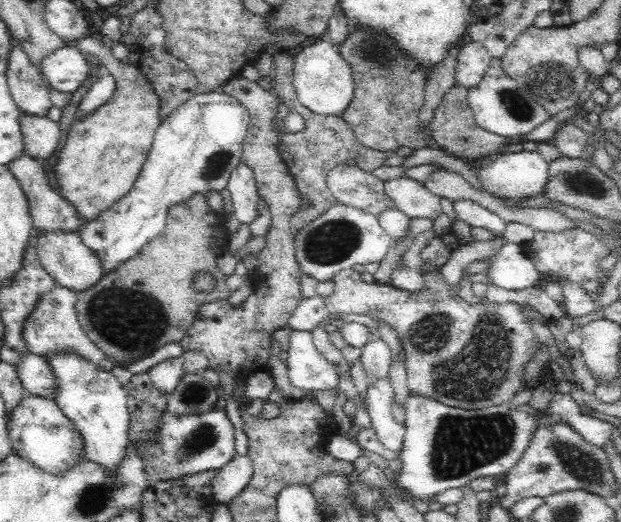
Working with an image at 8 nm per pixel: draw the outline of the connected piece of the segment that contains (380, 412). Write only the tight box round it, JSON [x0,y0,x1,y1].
[365,379,405,453]

